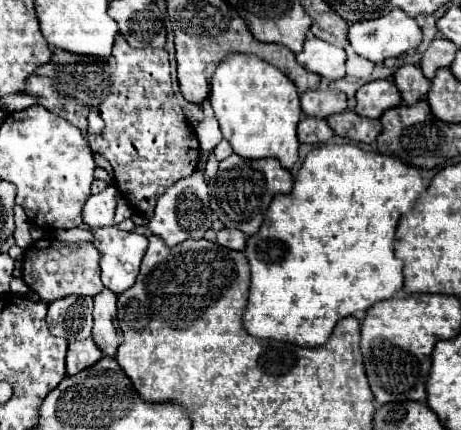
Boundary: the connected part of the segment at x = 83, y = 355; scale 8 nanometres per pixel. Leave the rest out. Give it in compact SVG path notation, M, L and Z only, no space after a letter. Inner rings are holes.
M91 338L87 340L75 340L75 342L69 342L69 348L67 348L67 376L75 376L79 374L81 370L97 364L99 360L103 358L101 350L95 346L95 342Z

